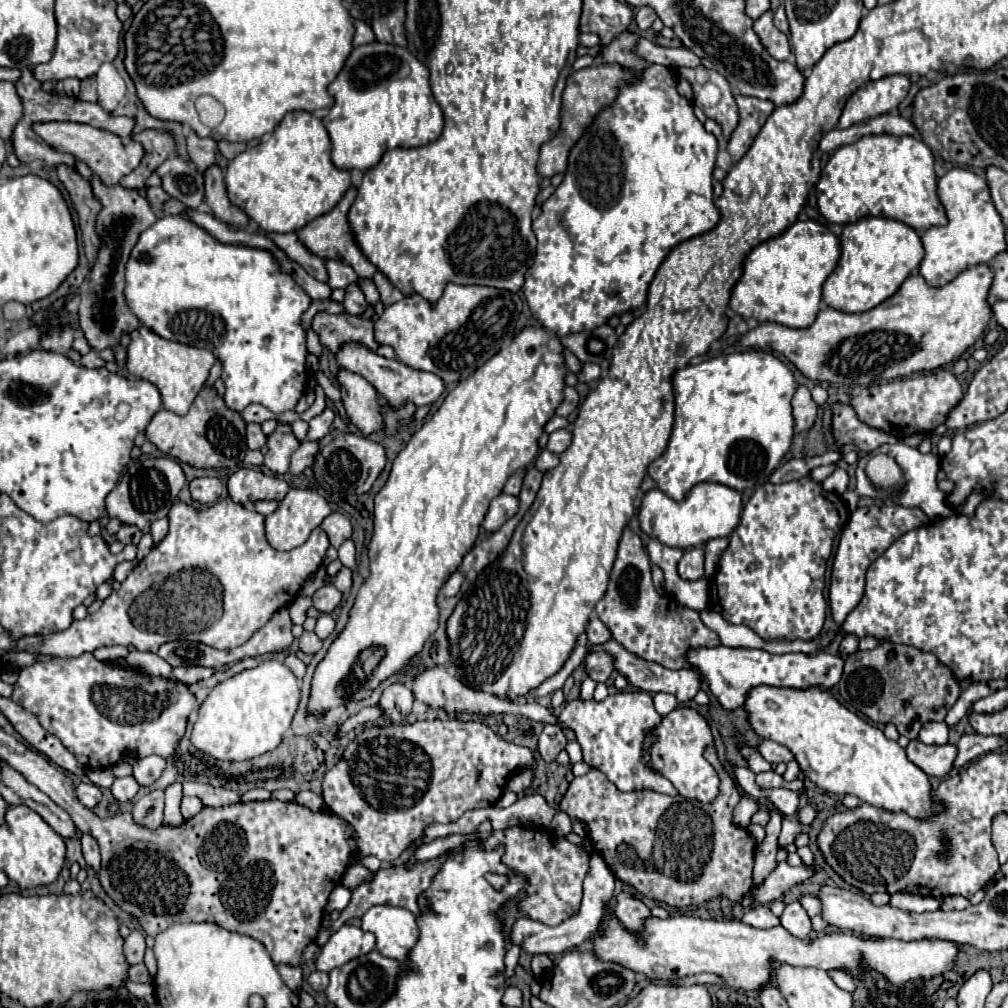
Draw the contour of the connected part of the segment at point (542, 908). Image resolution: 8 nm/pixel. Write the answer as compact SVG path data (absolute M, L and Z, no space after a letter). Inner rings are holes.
M520 826L492 832L488 840L484 840L486 848L496 844L506 846L504 864L508 864L514 872L520 872L528 882L528 896L520 900L520 908L528 914L528 918L546 926L556 926L578 912L582 900L582 880L588 874L588 854L582 848L570 844L566 838L560 838L550 830Z

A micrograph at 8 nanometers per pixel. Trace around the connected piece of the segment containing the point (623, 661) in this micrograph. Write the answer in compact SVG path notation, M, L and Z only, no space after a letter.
M608 640L604 646L588 646L588 652L608 652L614 660L614 668L624 674L628 678L628 682L644 692L650 692L650 694L656 694L656 692L668 692L668 694L674 694L678 698L678 702L682 704L688 704L690 700L694 700L694 696L698 694L698 688L700 688L700 680L698 680L698 674L692 672L692 670L668 670L660 664L654 664L654 662L646 662L646 660L640 660L638 656L632 656L628 650L624 650L616 640Z

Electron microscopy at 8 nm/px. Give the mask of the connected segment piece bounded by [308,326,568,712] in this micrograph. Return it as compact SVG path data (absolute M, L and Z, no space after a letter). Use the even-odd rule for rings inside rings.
M526 326L482 368L458 382L432 418L412 434L406 448L396 456L388 482L374 498L374 536L368 546L370 578L362 584L356 596L348 626L332 642L326 658L314 672L308 704L310 712L326 712L346 700L368 698L382 680L396 674L422 650L428 636L438 628L436 594L440 586L458 570L464 554L474 546L490 502L502 494L506 480L518 470L526 470L536 460L540 450L538 438L564 400L566 374L568 368L560 338L542 326ZM374 648L382 648L384 656L372 670L370 678L360 684L356 682L354 666L364 650Z

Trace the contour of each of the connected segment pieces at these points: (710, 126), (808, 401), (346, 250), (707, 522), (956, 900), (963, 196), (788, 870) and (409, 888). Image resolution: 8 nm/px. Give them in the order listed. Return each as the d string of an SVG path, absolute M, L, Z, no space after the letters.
M707 119L707 121L704 123L704 128L708 132L714 134L714 136L717 138L718 143L719 143L719 150L722 148L725 148L726 142L723 138L722 128L717 122L715 122L712 119Z
M800 386L792 398L792 412L796 430L808 430L814 426L818 416L818 404L812 400L810 390L806 386Z
M350 188L350 190L344 194L344 198L340 200L340 204L336 204L336 208L334 208L332 212L328 212L328 214L324 214L324 216L316 218L312 224L306 224L306 226L298 232L298 236L300 236L302 244L304 244L310 252L314 252L316 256L320 256L322 260L342 260L344 264L350 264L350 266L354 268L354 272L358 274L358 278L370 280L370 278L374 276L376 268L364 258L364 254L362 254L360 248L356 246L354 236L352 236L350 226L348 226L348 218L346 218L348 208L352 206L352 200L354 200L354 198L356 198L356 190Z
M718 482L696 484L682 502L676 502L658 488L654 488L646 492L642 500L640 528L650 536L658 538L662 544L686 550L694 546L704 546L712 538L728 538L740 524L742 510L744 510L742 494Z
M952 896L952 898L944 898L944 904L942 904L942 910L964 910L968 908L970 902L966 902L966 898L962 896Z
M952 168L938 180L938 198L946 208L948 224L922 232L922 244L926 250L920 262L920 274L932 286L946 286L960 272L990 262L996 254L1006 250L1004 222L992 202L988 182L964 168Z
M780 862L776 866L776 870L764 880L764 884L754 890L754 898L756 904L768 904L776 898L782 898L784 892L788 892L792 886L806 882L814 876L814 868L812 866L800 866L800 868L792 868L786 862Z
M434 858L434 860L428 860L424 864L416 864L414 868L406 868L406 866L396 866L396 868L380 868L372 882L366 882L366 884L360 884L358 888L352 890L352 900L348 904L346 910L342 910L340 918L336 922L332 922L332 926L326 930L326 934L332 934L336 932L342 924L350 922L350 920L356 920L356 918L362 918L372 906L378 906L378 904L388 904L388 906L396 906L396 908L404 908L404 910L410 910L412 914L418 912L418 896L420 892L424 892L432 880L432 876L440 870L440 862L442 858Z

